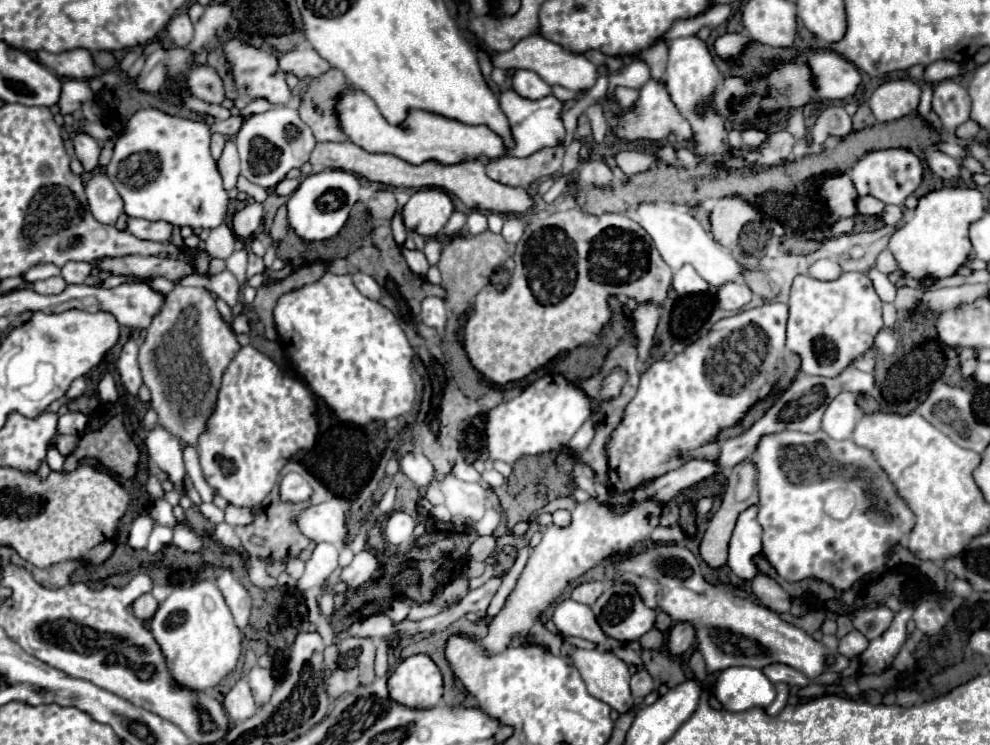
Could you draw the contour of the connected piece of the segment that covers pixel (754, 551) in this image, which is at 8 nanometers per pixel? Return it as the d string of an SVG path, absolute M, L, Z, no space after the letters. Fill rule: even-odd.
M757 506L747 508L739 514L737 526L733 530L729 542L729 558L727 566L735 572L741 580L753 580L759 574L753 558L761 552L761 526L757 522Z

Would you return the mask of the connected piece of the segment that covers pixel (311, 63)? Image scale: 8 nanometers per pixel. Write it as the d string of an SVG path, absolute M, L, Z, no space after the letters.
M303 48L303 50L293 50L287 52L279 58L279 68L283 72L295 72L299 78L303 76L313 76L319 78L323 76L323 72L329 72L333 66L323 60L313 48Z

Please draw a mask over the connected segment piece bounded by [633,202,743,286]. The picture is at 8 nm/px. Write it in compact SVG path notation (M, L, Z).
M641 202L633 210L633 218L641 224L643 230L653 238L661 258L673 268L679 270L685 264L695 266L699 276L703 276L711 286L723 286L731 280L741 280L743 266L721 246L715 244L715 238L703 230L699 220L691 216L687 210L673 206L673 204L661 204L661 202Z

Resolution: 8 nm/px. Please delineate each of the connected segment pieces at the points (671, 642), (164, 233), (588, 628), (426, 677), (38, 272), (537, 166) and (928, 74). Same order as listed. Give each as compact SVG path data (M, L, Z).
M675 624L665 638L665 652L673 658L681 656L695 642L695 630L689 624Z
M129 218L127 220L127 232L141 240L153 240L153 242L169 242L171 238L171 224L167 222L149 222L149 220L139 220L139 218Z
M567 598L555 606L553 622L555 622L557 630L561 630L565 636L579 636L579 638L597 642L599 650L611 650L611 648L619 646L619 642L607 638L601 632L591 608L585 604L579 604L571 598Z
M425 654L405 658L389 676L387 688L395 702L409 708L433 708L443 696L441 672Z
M37 264L35 268L31 268L23 278L25 282L35 282L35 280L45 280L45 278L51 278L51 276L59 276L61 270L55 268L55 264Z
M543 148L527 158L499 158L487 164L487 176L515 188L527 188L533 182L541 182L561 170L565 150Z
M939 60L939 62L933 62L925 68L925 82L931 82L931 84L937 84L941 80L947 80L947 78L959 78L961 72L959 72L959 64L957 62L951 62L951 60Z

